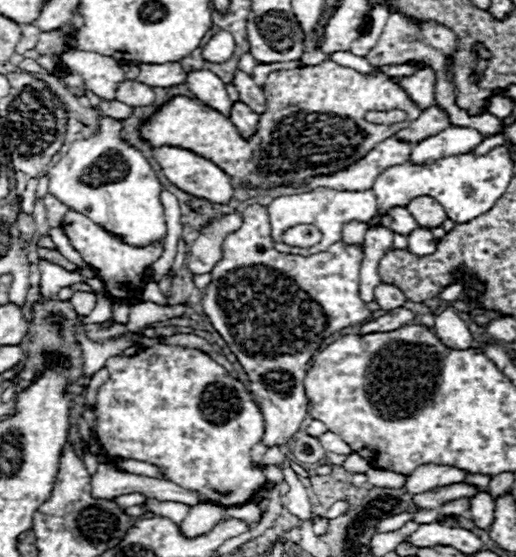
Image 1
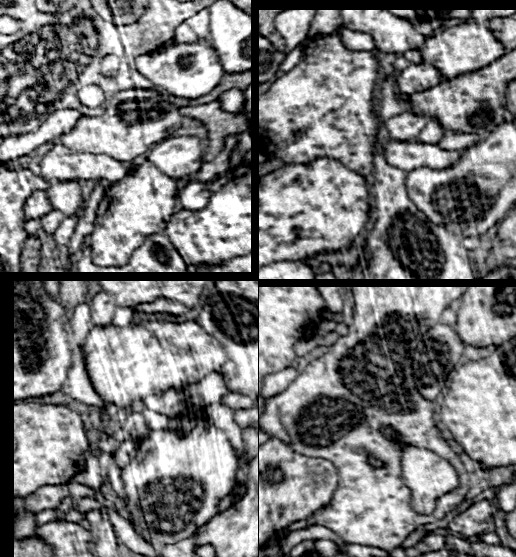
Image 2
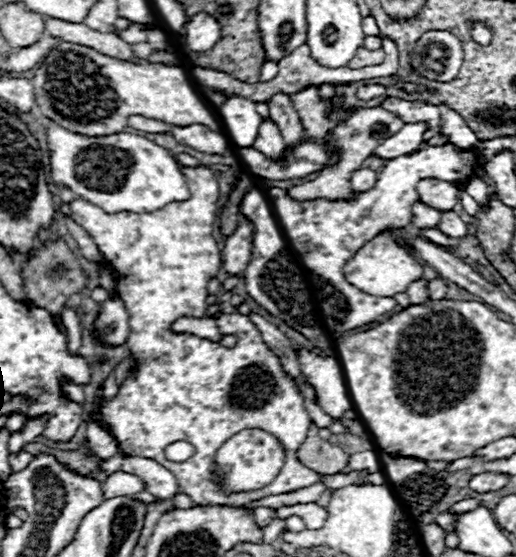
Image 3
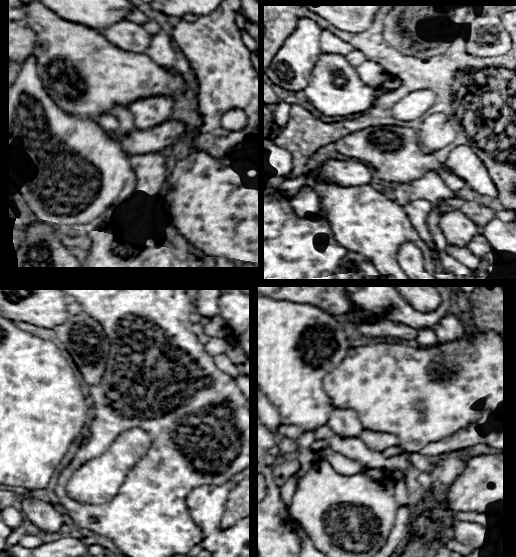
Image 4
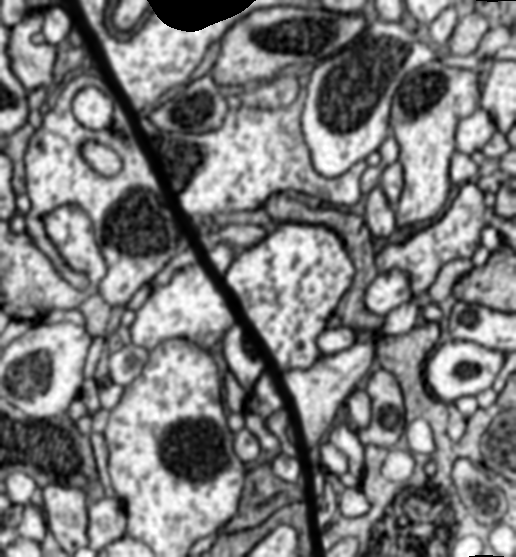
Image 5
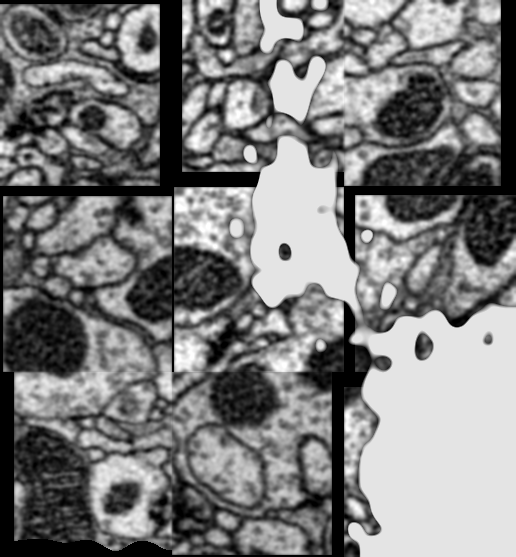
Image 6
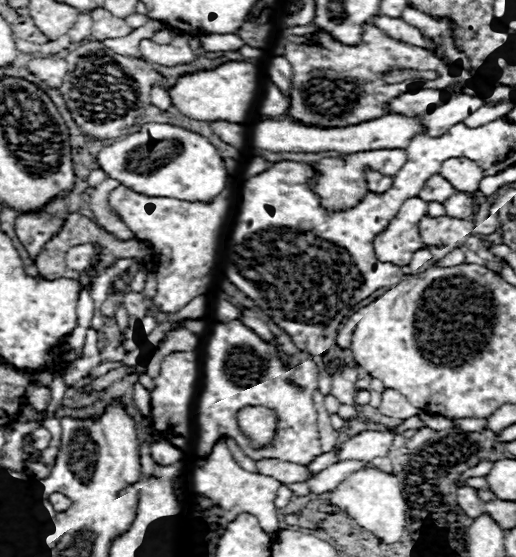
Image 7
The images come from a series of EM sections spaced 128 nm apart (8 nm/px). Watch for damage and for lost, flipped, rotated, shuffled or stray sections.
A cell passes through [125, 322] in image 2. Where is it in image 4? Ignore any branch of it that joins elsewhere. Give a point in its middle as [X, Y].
[428, 340]

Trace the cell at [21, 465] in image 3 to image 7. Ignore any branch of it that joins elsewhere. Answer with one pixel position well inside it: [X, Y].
[41, 437]

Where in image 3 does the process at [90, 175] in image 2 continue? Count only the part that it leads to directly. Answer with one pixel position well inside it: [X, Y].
[362, 180]

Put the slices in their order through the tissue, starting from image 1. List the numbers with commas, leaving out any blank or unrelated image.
1, 7, 3, 6, 5, 4, 2

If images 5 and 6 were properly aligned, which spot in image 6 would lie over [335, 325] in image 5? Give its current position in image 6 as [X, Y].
[201, 162]

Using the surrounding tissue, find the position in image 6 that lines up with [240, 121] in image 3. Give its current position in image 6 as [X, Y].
[252, 91]

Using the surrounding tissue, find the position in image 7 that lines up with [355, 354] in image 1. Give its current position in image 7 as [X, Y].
[406, 296]

